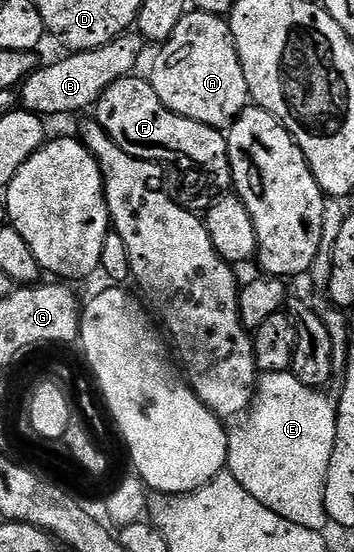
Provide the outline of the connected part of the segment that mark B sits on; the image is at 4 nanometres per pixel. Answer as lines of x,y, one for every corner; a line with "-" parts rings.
125,33
98,49
65,54
65,59
49,67
37,66
36,70
20,84
18,103
25,111
33,111
41,117
68,115
71,111
84,111
99,103
102,93
114,85
114,81
127,79
133,74
146,43
139,34

